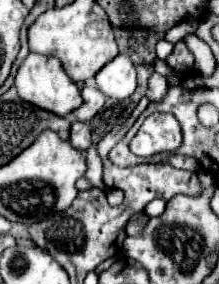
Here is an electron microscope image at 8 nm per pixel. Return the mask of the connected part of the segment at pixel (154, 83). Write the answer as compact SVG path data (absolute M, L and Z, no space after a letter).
M152 74L152 76L150 76L150 82L148 82L148 92L146 92L148 100L154 102L154 104L158 104L158 102L164 100L166 92L168 92L168 82L166 82L166 78L160 76L160 74Z

